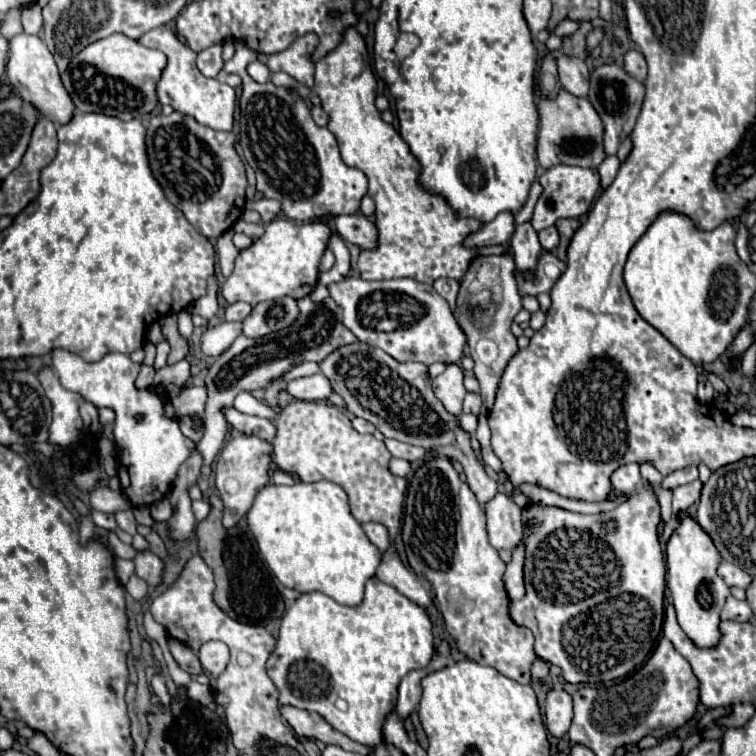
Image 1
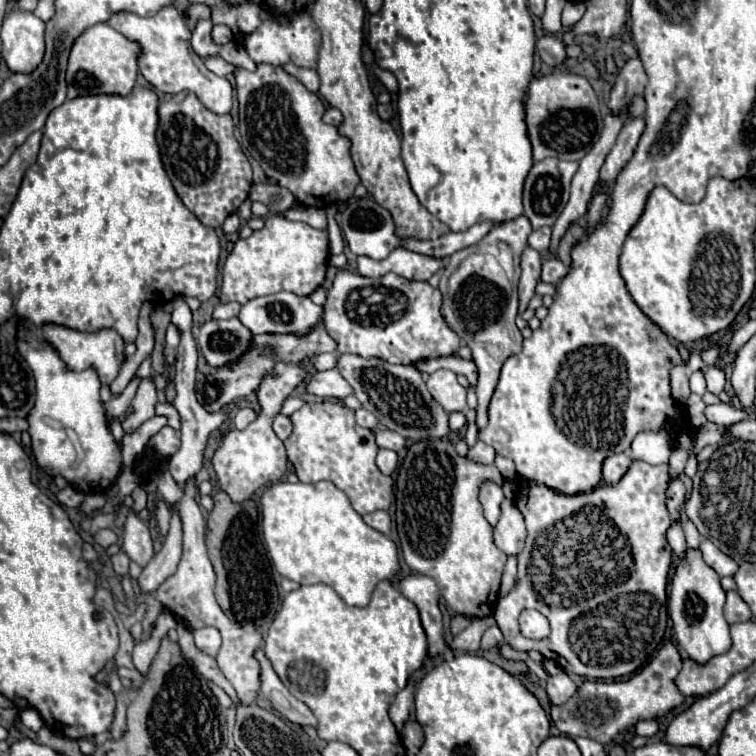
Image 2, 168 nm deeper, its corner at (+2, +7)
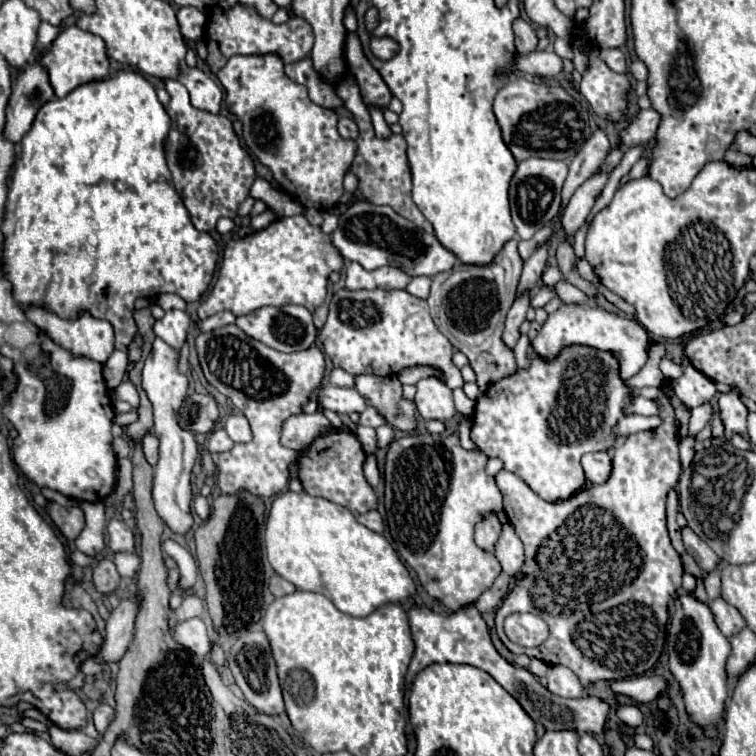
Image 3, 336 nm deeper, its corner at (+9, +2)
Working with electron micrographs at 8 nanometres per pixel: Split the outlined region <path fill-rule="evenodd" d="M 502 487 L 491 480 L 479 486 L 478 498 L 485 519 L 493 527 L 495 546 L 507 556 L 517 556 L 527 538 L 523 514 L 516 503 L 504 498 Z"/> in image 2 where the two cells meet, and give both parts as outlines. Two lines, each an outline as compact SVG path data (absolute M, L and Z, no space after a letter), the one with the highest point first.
M485 480L479 486L478 498L482 505L485 519L495 526L500 516L501 502L504 501L502 487L491 480Z
M504 498L498 523L493 526L495 546L507 556L517 556L524 547L526 538L527 529L523 514L514 501Z

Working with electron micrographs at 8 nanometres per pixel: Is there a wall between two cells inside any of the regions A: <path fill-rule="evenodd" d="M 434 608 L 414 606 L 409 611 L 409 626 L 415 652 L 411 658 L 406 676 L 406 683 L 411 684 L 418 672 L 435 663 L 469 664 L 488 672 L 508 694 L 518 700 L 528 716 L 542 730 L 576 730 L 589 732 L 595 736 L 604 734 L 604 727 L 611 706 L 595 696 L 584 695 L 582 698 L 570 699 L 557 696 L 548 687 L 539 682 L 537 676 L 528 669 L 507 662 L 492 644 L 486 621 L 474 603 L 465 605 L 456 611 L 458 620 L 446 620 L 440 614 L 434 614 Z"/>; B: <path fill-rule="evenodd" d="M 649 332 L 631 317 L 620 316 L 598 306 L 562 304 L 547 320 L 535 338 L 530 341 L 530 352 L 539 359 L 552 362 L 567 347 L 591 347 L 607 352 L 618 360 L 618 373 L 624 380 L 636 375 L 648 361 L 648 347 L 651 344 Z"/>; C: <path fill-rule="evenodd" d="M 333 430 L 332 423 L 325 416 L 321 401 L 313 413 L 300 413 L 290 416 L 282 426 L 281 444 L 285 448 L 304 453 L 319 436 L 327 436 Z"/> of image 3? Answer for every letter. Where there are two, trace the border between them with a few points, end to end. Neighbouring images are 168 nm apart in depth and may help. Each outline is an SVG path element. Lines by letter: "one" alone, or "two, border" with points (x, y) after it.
A: one
B: one
C: one

